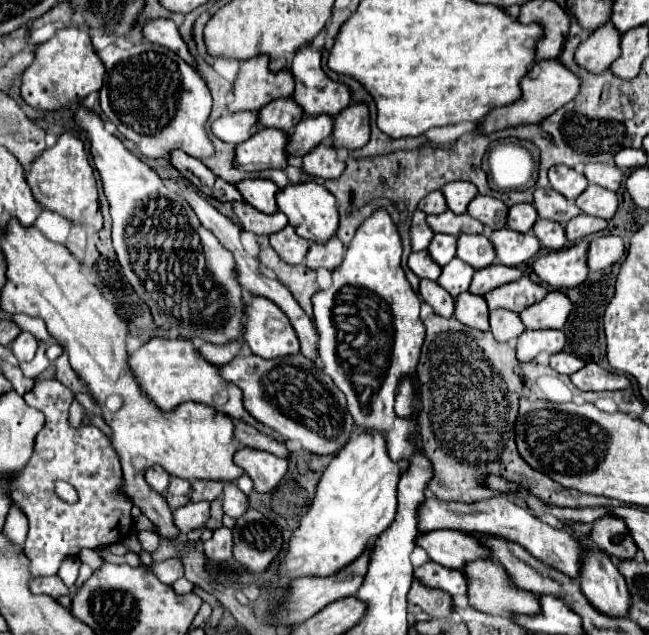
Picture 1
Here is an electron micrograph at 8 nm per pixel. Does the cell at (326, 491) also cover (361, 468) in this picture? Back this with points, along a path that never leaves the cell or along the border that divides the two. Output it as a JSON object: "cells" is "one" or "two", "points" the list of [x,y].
{"cells":"one","points":[[350,482]]}

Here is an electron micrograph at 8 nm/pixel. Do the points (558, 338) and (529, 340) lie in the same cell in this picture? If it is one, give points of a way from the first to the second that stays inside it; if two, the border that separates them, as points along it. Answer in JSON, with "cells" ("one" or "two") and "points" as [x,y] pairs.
{"cells":"one","points":[[559,335]]}

